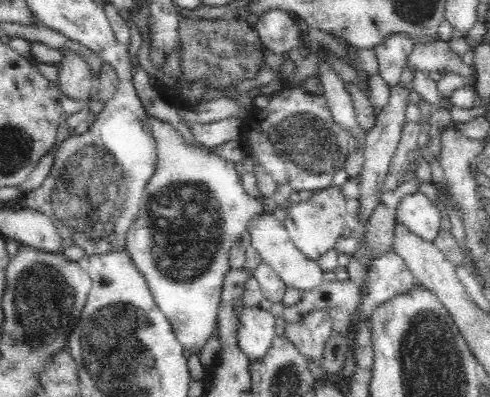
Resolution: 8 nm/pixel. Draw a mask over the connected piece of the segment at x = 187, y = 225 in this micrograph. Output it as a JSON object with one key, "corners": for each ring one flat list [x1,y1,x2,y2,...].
{"corners":[[146,112,146,117,156,140,158,161,156,173,145,186,139,218,126,233,124,252,143,277,153,300,168,318,174,335,185,352,199,356,209,336,218,326,222,280,225,271,229,269,228,250,239,242,246,218,263,211,263,202,247,195,241,176,235,170,236,163,204,150,187,148,169,122,149,112]]}

